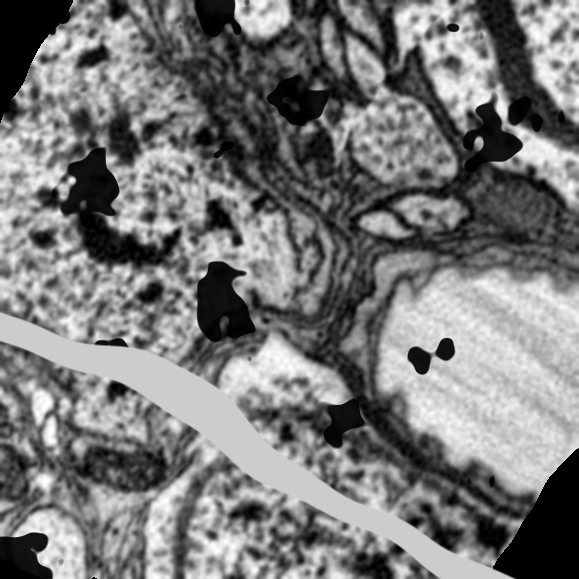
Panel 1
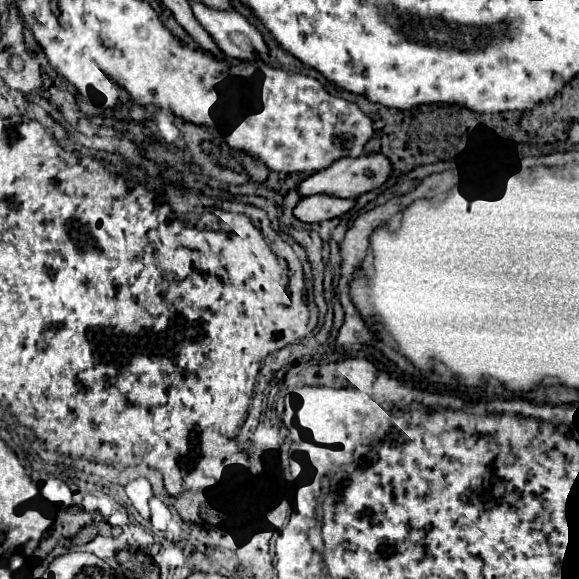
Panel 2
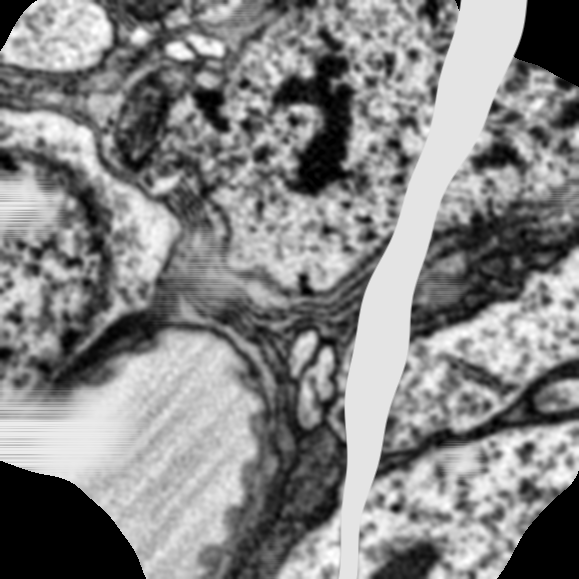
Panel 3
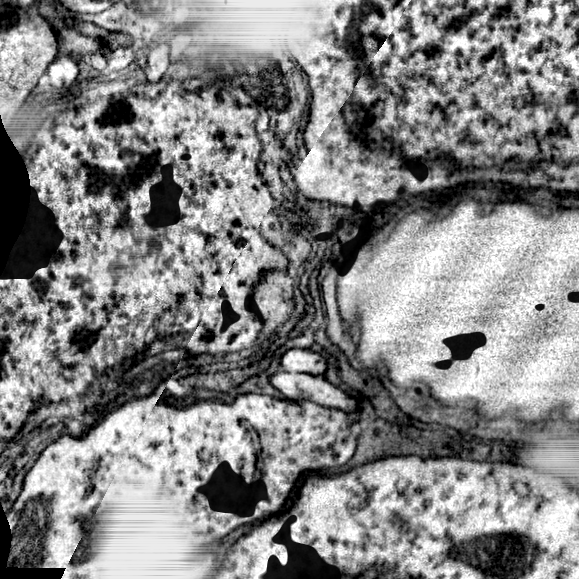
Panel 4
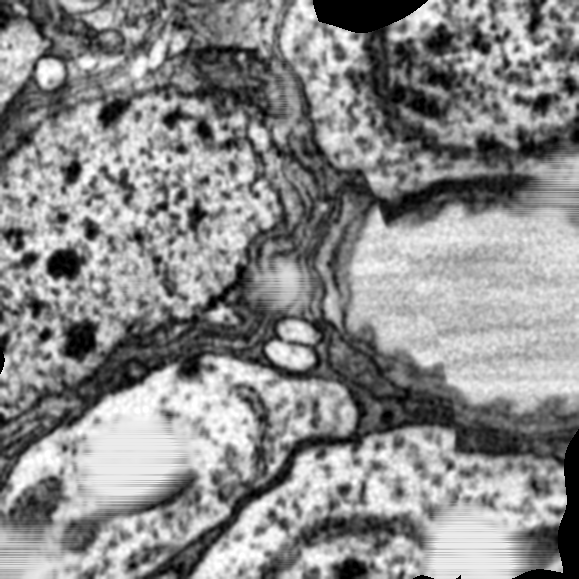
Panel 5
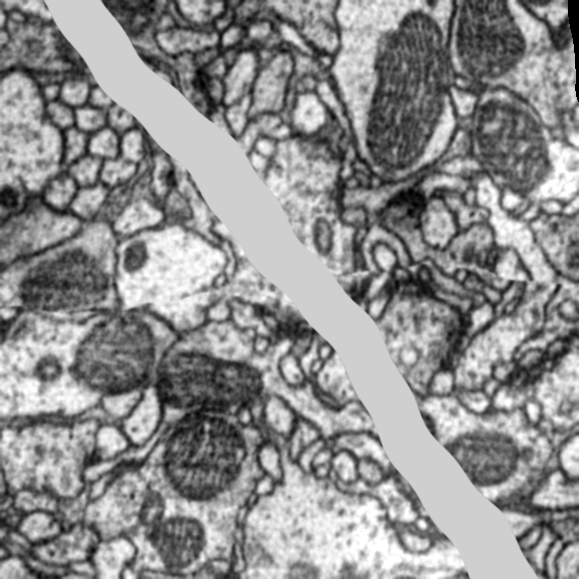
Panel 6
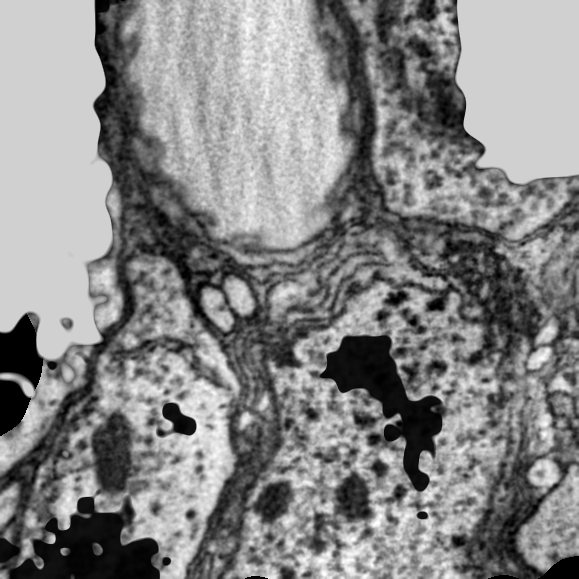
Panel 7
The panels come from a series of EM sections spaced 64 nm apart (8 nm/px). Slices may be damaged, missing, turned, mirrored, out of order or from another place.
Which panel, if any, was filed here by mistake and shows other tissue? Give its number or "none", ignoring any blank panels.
6

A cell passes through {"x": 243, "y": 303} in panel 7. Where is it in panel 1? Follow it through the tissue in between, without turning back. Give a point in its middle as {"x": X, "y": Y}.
{"x": 381, "y": 222}

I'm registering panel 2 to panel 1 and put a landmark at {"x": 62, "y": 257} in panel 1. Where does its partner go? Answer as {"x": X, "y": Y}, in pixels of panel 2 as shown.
{"x": 86, "y": 380}

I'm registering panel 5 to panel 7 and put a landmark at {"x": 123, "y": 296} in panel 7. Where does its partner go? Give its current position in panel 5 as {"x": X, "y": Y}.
{"x": 318, "y": 441}

